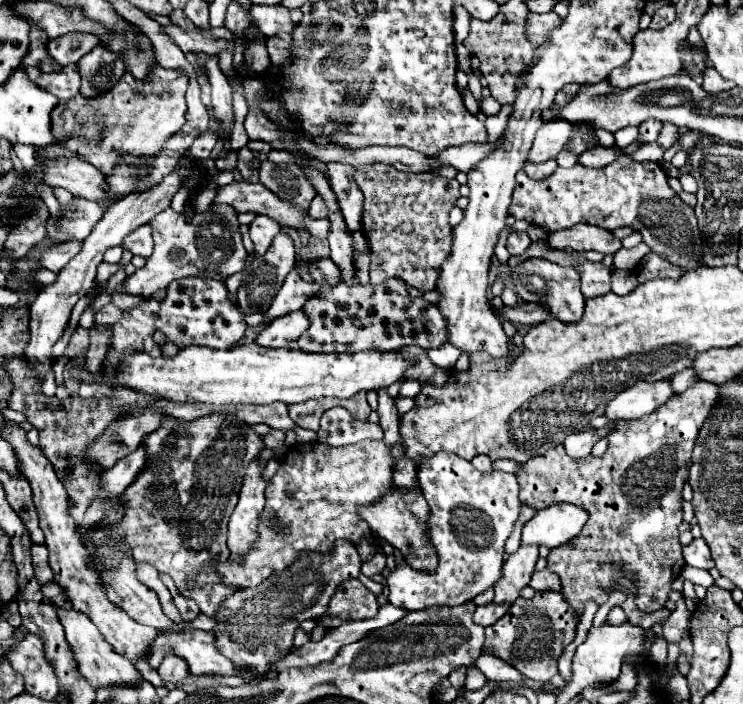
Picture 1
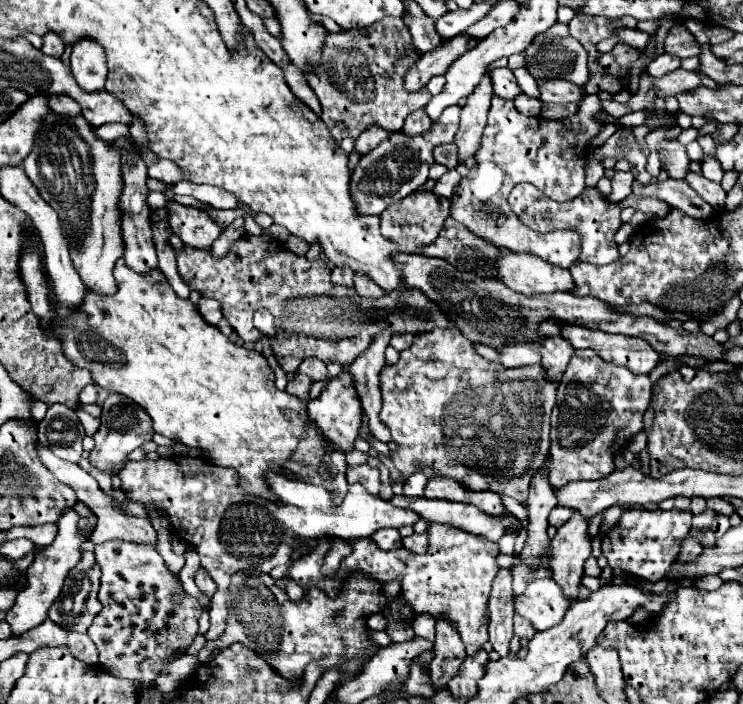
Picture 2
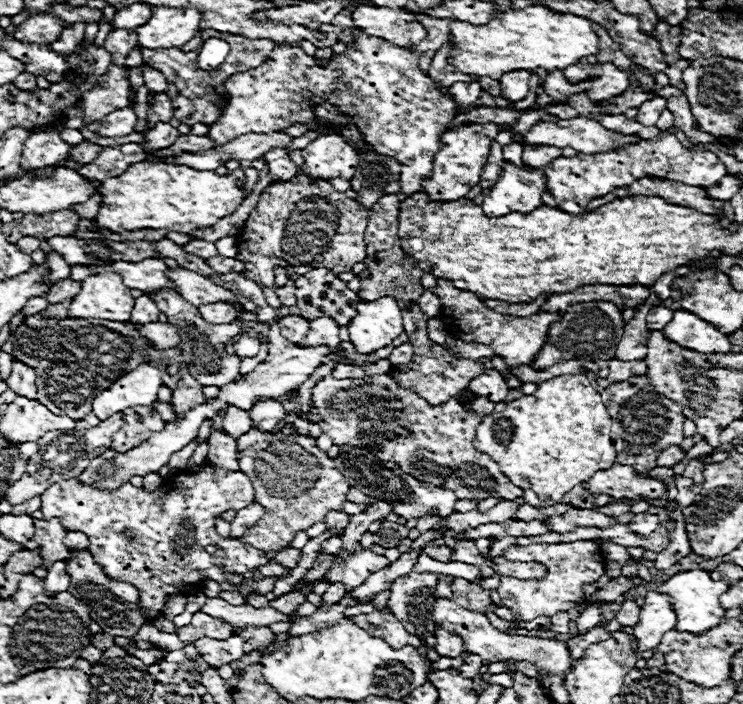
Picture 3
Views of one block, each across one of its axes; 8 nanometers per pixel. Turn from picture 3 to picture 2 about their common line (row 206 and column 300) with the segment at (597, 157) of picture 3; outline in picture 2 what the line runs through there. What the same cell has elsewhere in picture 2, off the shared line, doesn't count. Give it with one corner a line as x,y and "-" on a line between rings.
436,522
430,524
430,544
428,544
428,552
422,556
410,554
406,548
384,552
376,546
372,538
358,538
352,540
352,554
344,558
340,570
332,578
324,578
320,574
326,552
328,552
328,542
320,542
310,554
298,558
292,564
290,578
298,582
304,590
308,590
310,586
318,586
324,592
328,592
328,596
336,596
342,586
342,578
354,570
372,574
382,584
386,584
392,578
404,576
402,596
408,600
408,604
414,606
416,614
430,612
432,616
438,614
448,616
460,632
460,638
466,646
466,654
476,654
486,642
488,598
492,590
492,580
500,570
500,566
496,564
496,556
500,554
496,542
480,540
474,534

